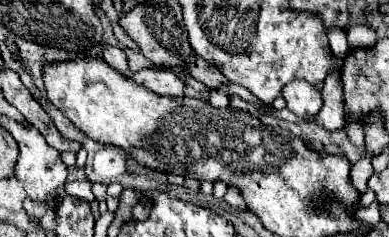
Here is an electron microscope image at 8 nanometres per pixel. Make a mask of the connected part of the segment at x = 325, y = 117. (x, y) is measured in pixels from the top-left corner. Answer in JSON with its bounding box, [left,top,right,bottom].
[314,71,346,131]

